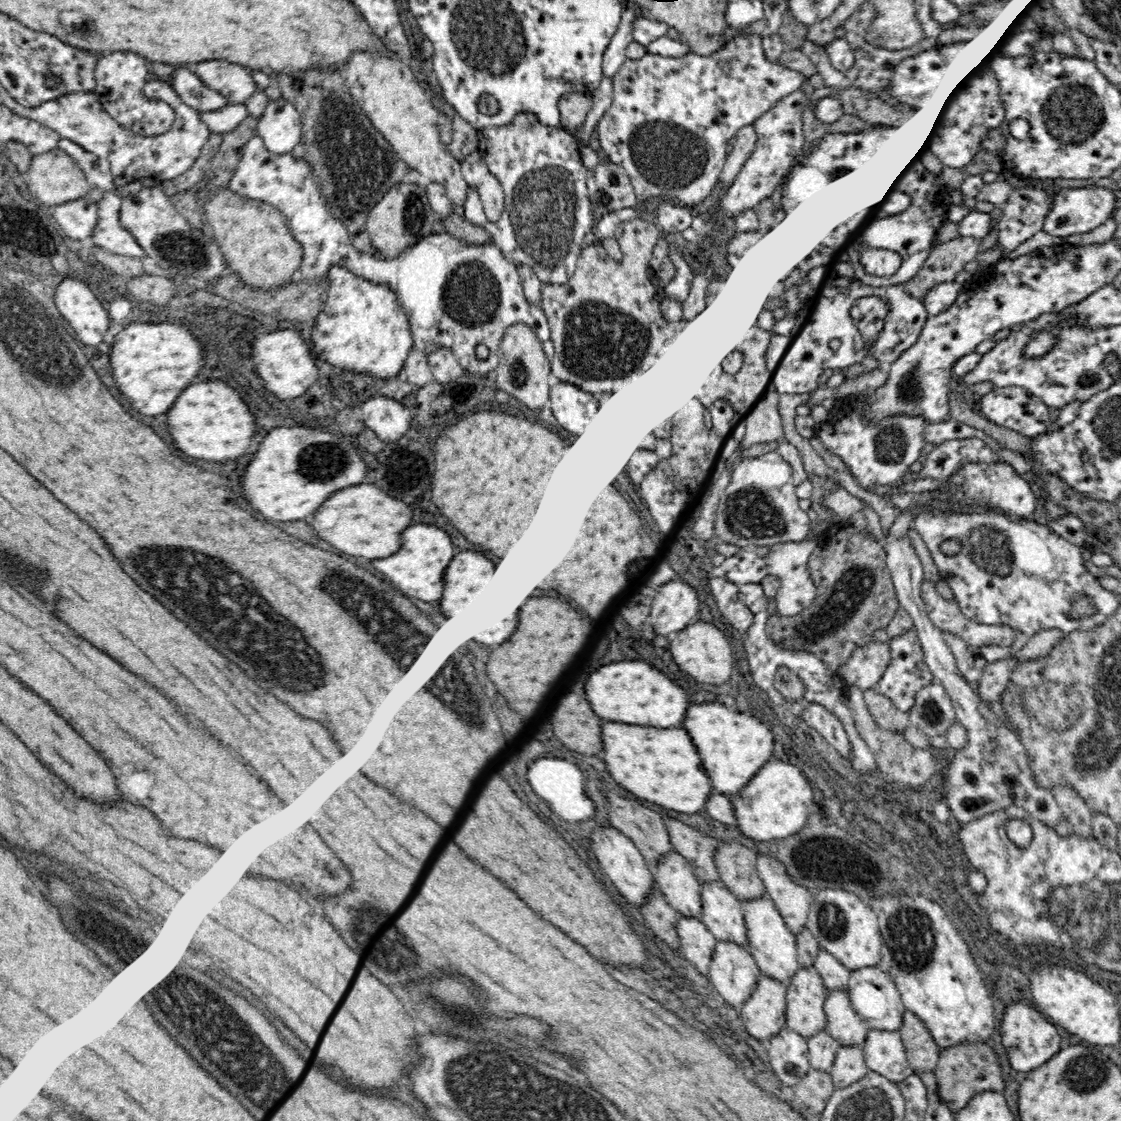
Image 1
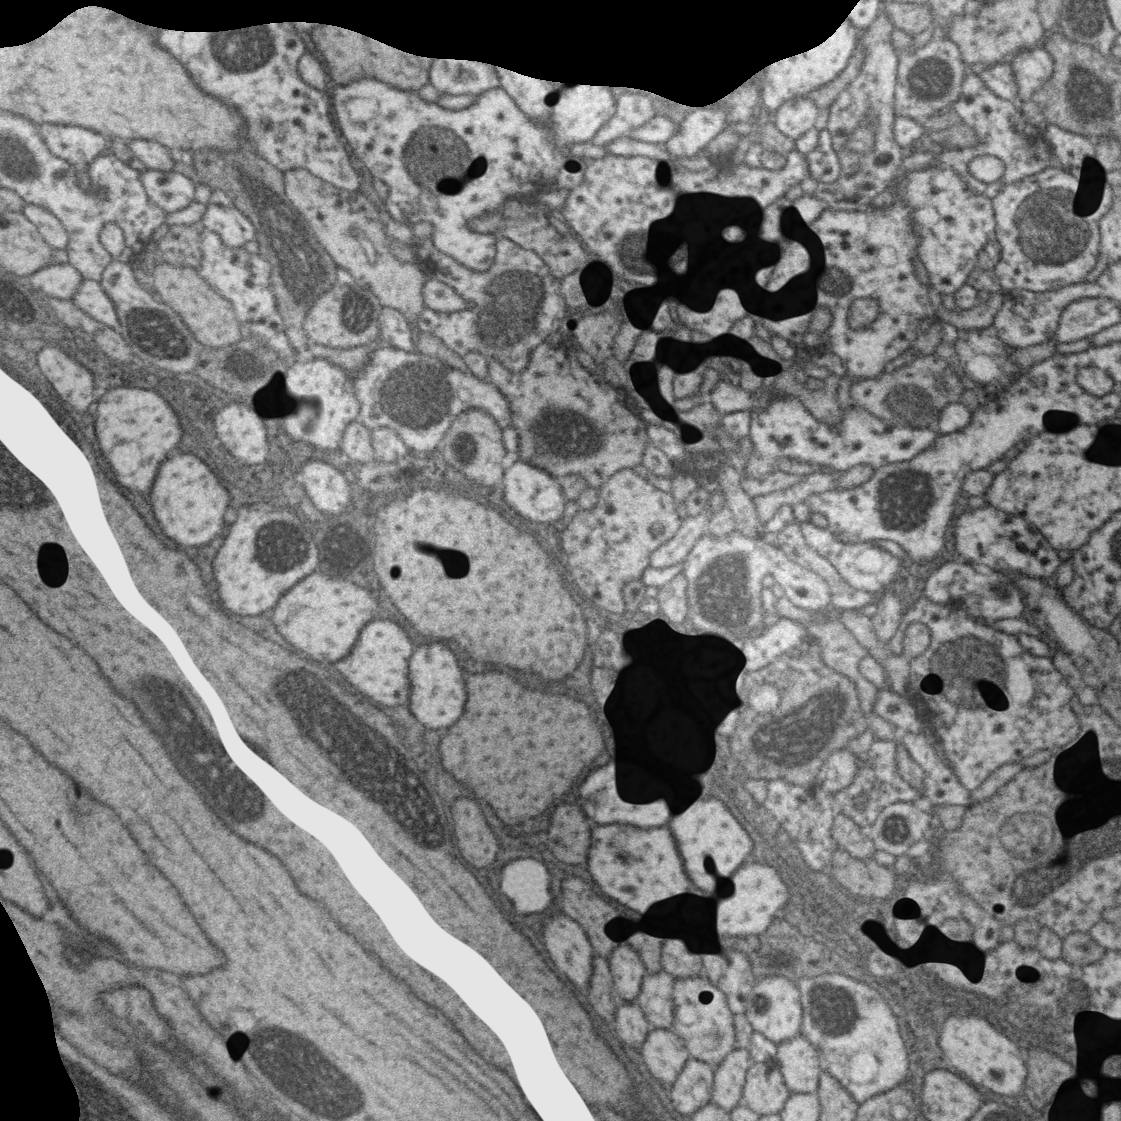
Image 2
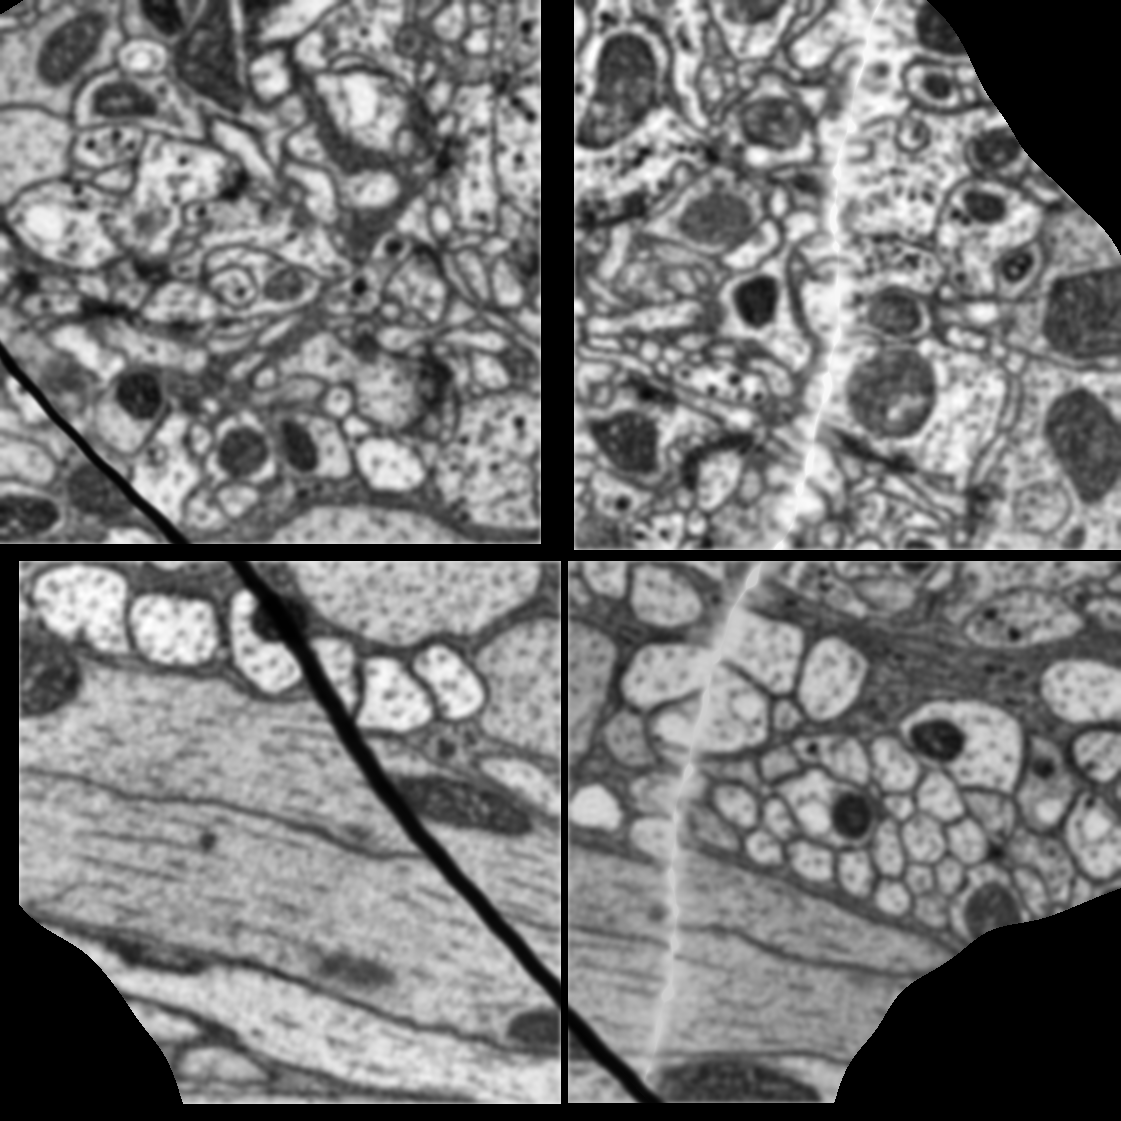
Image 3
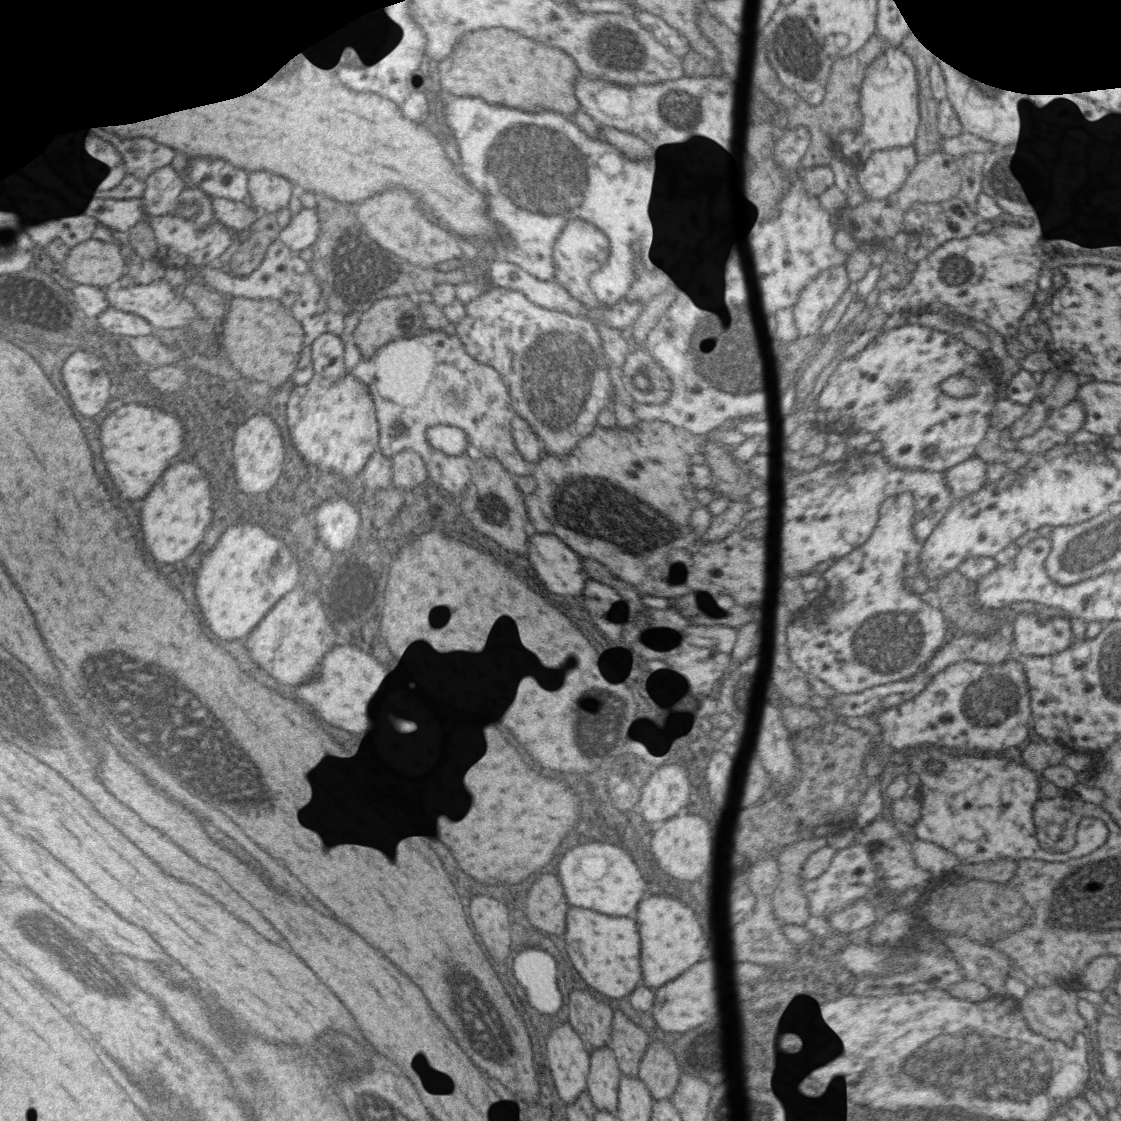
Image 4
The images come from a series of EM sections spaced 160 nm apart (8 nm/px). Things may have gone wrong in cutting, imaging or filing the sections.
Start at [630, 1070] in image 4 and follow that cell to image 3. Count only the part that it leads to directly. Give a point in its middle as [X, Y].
[745, 771]

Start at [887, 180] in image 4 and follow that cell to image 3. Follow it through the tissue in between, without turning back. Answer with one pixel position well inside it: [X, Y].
[450, 23]

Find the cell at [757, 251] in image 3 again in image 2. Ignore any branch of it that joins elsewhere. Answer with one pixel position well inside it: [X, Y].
[786, 430]

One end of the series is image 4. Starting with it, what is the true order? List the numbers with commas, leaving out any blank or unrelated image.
4, 1, 2, 3

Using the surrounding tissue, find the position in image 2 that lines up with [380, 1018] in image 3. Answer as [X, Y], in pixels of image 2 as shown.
[154, 968]

